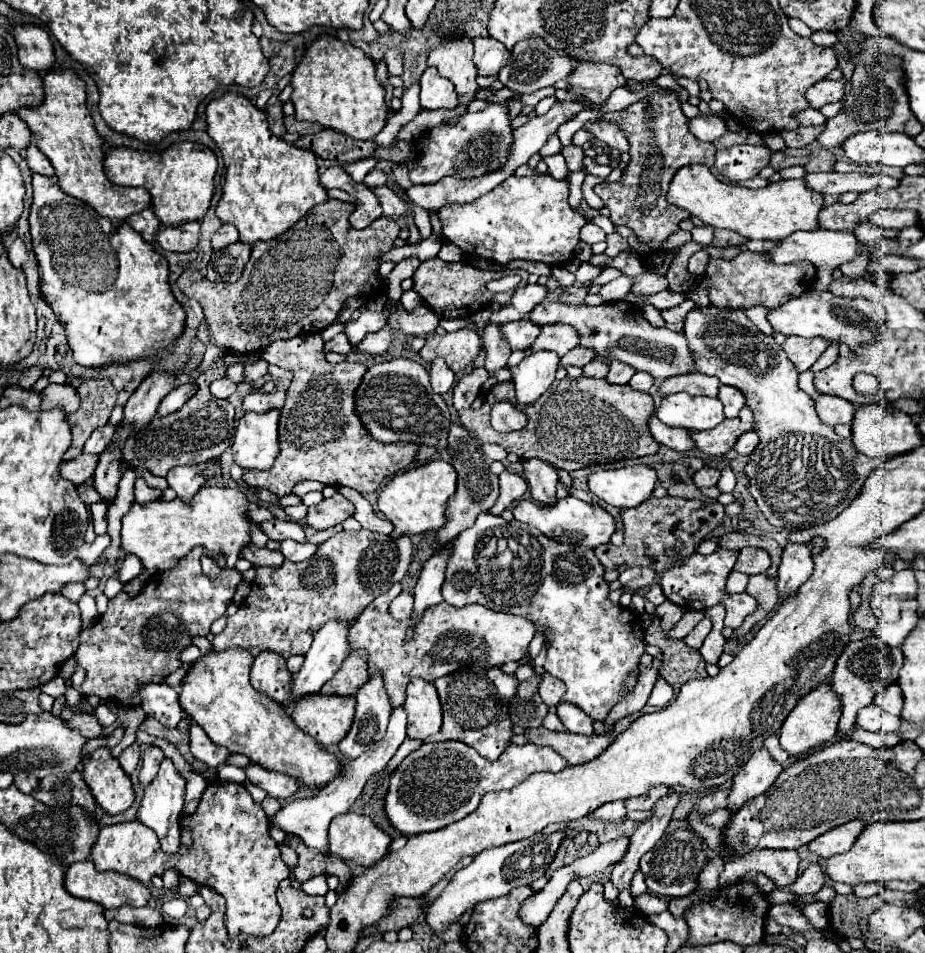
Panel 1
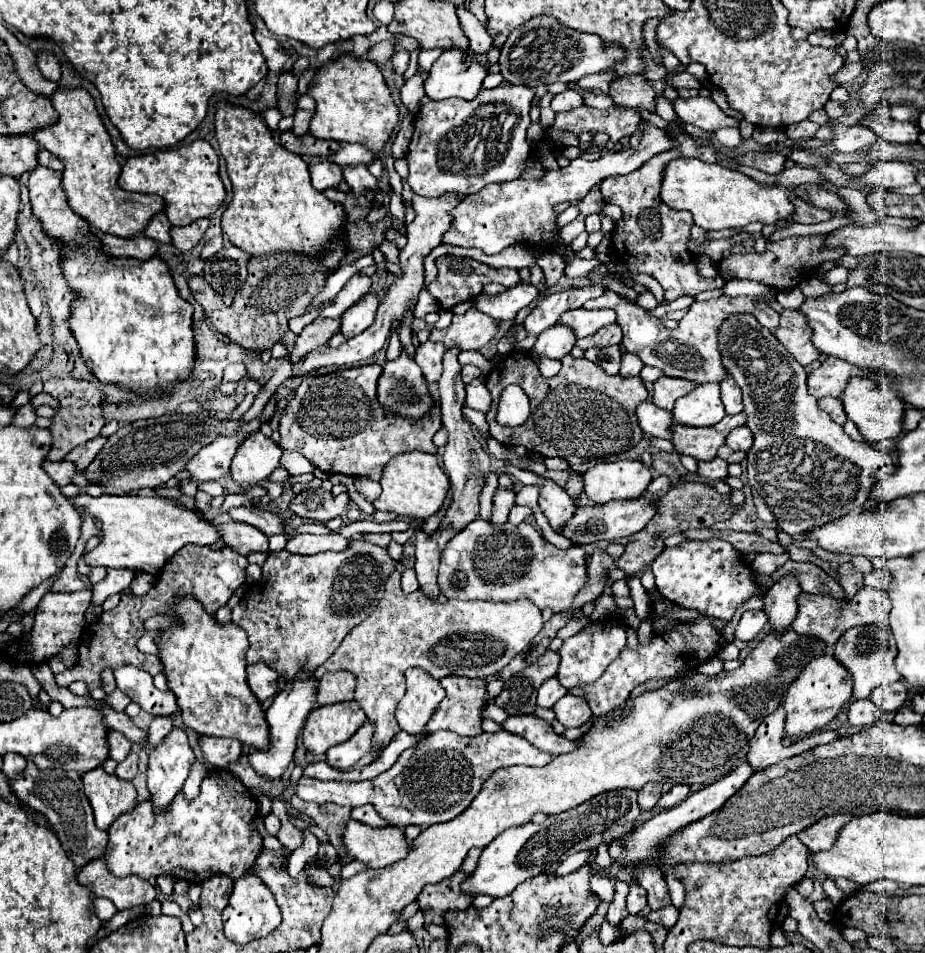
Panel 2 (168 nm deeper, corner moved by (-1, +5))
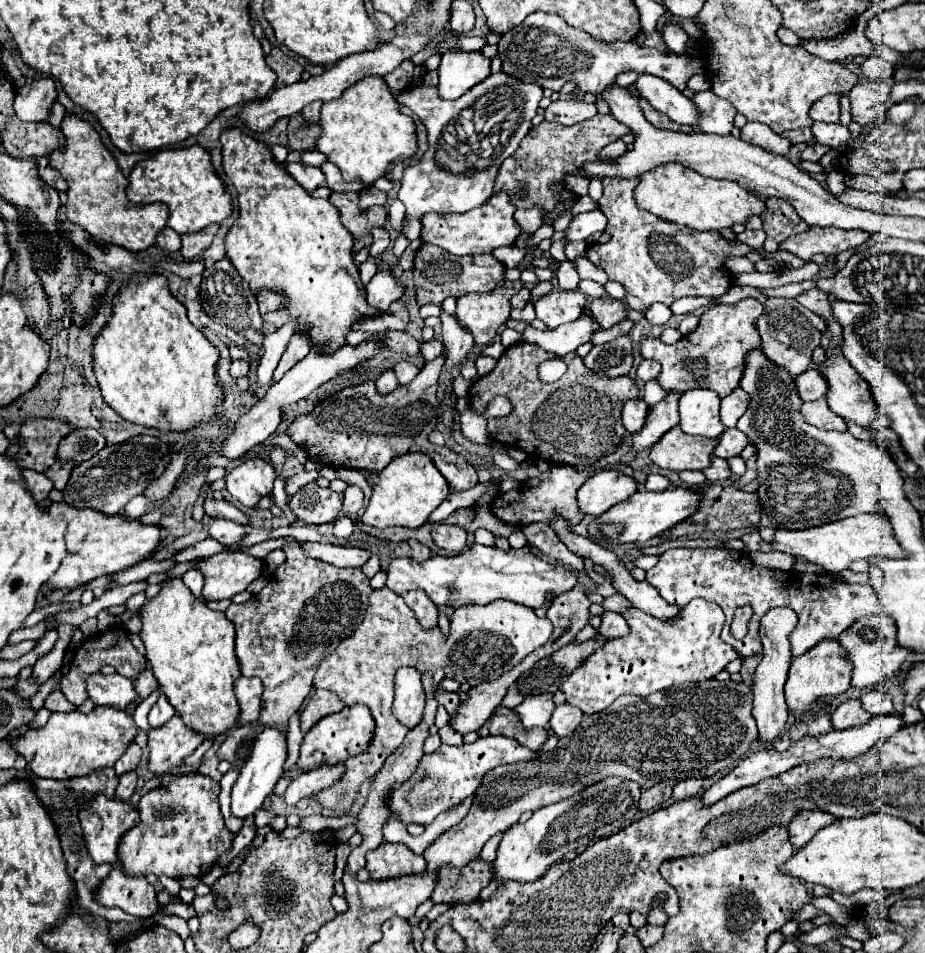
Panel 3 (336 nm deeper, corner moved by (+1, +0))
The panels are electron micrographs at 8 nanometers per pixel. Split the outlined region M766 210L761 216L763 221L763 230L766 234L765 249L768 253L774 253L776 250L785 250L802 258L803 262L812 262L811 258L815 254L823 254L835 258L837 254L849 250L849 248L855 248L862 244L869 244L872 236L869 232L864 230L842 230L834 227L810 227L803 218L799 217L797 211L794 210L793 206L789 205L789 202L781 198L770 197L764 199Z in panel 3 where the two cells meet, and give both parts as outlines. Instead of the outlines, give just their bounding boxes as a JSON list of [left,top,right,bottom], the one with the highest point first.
[[761,198,810,253],[778,227,871,263]]

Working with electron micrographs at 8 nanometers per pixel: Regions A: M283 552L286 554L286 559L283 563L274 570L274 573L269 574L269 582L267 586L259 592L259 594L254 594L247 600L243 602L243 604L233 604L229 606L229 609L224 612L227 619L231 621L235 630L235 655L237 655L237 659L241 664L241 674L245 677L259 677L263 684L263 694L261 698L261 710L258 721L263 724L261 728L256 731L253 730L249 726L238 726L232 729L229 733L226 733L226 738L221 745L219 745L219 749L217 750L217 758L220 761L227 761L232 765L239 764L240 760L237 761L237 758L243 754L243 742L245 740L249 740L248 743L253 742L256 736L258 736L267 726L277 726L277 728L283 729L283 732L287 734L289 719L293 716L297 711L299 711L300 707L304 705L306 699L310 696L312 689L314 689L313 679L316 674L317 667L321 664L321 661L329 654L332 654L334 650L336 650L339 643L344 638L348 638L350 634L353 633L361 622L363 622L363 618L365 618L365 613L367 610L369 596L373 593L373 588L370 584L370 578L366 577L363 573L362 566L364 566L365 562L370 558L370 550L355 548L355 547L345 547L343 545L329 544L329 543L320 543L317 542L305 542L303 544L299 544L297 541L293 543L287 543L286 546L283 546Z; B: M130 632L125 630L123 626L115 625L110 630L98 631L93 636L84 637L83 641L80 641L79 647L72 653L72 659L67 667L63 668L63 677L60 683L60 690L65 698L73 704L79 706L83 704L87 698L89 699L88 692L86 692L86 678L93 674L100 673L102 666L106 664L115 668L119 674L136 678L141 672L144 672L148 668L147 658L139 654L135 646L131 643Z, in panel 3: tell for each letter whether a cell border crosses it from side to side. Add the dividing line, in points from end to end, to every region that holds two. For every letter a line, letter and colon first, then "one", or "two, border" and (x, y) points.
A: two, border (302, 544), (300, 548), (311, 557), (328, 561), (341, 567), (361, 567)
B: one

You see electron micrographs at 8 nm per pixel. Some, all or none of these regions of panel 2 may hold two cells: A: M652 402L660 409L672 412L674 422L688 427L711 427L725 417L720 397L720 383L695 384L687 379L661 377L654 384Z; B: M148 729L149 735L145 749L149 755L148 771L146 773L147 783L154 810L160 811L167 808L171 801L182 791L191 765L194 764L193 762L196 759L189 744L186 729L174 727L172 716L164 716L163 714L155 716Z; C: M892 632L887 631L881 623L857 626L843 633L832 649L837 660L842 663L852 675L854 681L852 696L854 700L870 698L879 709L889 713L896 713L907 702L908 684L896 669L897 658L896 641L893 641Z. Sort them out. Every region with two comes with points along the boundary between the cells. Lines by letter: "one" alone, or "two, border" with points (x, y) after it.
A: two, border (696, 385), (674, 402), (672, 412)
B: two, border (174, 728), (160, 741), (147, 751)
C: two, border (901, 680), (878, 685), (870, 693), (870, 697)

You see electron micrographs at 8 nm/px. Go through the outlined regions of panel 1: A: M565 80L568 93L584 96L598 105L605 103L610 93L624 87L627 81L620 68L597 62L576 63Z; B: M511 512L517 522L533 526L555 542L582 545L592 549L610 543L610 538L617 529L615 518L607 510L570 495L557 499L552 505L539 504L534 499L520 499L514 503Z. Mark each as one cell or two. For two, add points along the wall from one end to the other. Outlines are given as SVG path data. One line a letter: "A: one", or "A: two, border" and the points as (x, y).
A: one
B: one

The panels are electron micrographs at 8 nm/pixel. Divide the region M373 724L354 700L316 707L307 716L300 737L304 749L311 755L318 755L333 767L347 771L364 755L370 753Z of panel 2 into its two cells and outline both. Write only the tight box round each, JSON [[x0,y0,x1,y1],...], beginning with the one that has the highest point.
[[300,700,367,758],[322,721,374,771]]

